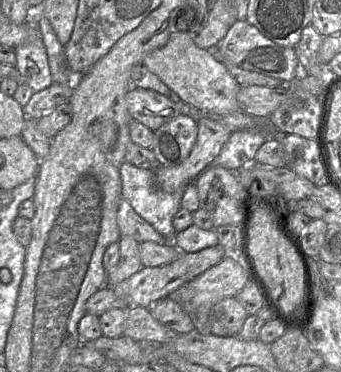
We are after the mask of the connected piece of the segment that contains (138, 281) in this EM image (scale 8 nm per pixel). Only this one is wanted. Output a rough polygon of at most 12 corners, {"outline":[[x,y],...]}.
{"outline":[[220,244],[142,266],[112,288],[128,307],[148,308],[219,263]]}

